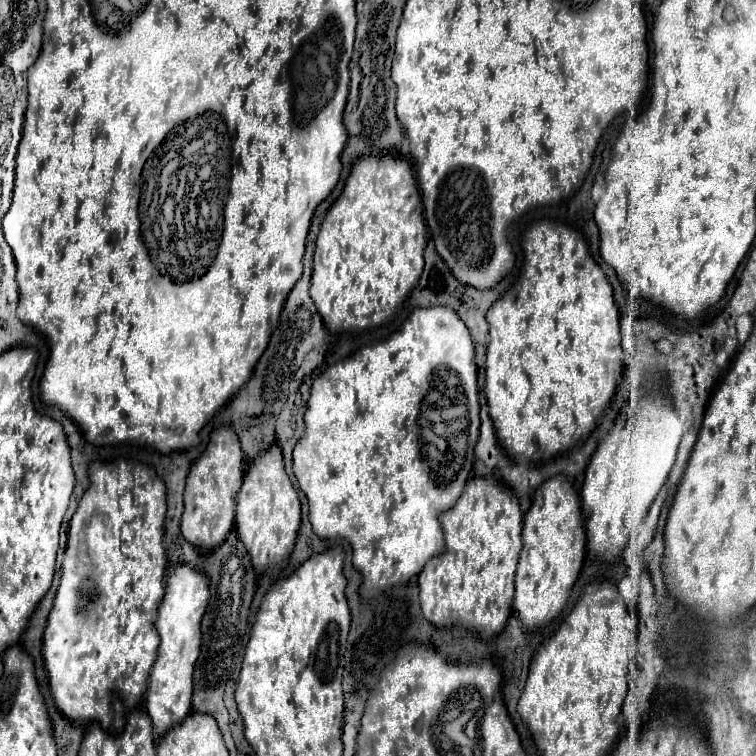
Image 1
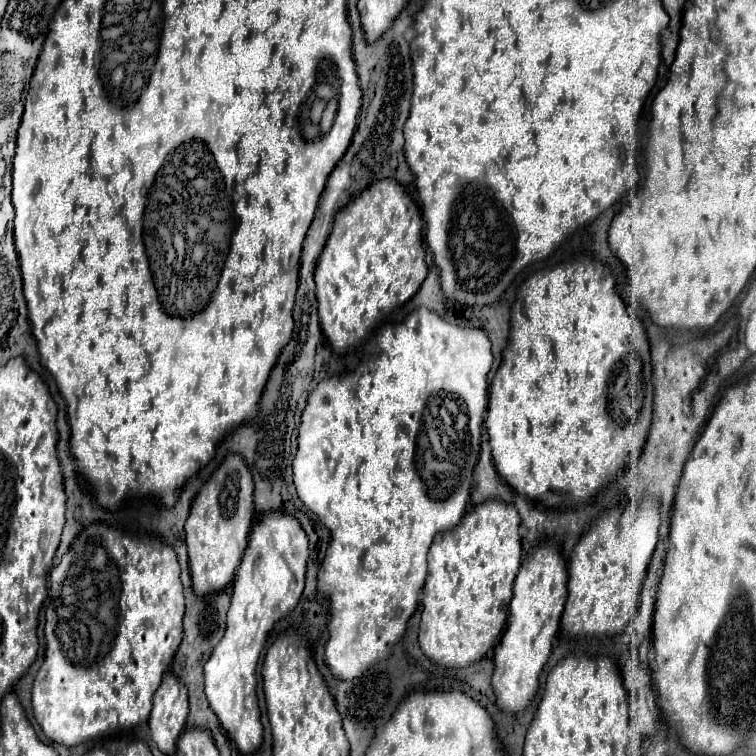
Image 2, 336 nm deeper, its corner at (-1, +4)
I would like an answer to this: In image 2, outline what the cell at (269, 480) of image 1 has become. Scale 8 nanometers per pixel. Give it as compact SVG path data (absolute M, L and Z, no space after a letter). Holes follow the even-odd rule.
M285 510L263 514L249 534L247 550L233 580L233 598L227 614L227 630L205 664L205 696L217 712L221 726L243 754L253 754L261 746L263 726L259 720L255 668L265 638L277 620L287 616L299 602L305 586L305 566L309 560L309 540L299 520Z

